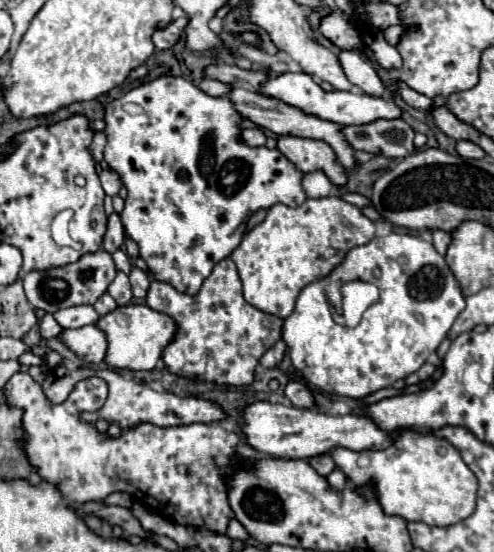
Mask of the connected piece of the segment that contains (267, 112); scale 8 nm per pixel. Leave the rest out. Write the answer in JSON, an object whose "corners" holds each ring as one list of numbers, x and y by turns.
{"corners":[[234,88,230,94,230,100,234,102,234,108,238,108,238,112,242,114,242,118,252,120,254,124,258,124,260,128,268,128,278,136,300,136,300,138,312,138,312,140,322,140,328,146,332,146,332,150,336,152,340,164,346,170,354,170,358,166,354,154,356,150,348,144,342,128,338,124,330,124,328,120,318,120,316,116,306,116,304,112,298,112,298,108,290,108,288,104,278,104,278,100,266,100,266,96,258,96,258,92,250,92,244,88]]}

